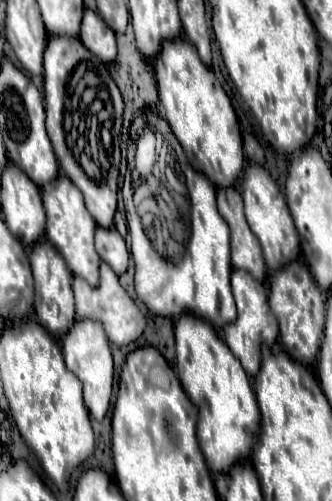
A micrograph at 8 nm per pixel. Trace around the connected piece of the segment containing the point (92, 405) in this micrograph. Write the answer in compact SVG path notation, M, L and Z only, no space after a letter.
M78 319L72 325L72 331L64 335L62 341L62 353L66 359L66 367L82 381L84 387L84 403L88 411L102 421L110 409L110 397L112 397L112 375L114 375L114 361L110 351L110 341L106 337L104 325L94 319Z

